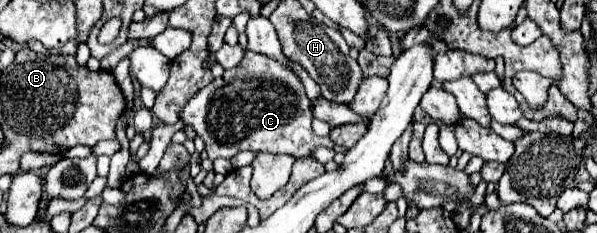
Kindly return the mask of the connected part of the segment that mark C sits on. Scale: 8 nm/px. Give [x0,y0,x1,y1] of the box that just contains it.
[179,52,333,160]

